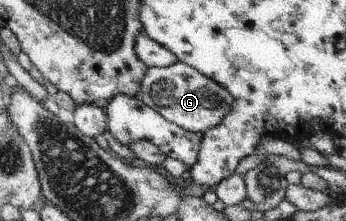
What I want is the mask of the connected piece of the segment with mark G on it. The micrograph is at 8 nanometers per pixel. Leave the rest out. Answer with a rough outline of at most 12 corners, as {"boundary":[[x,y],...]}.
{"boundary":[[182,62],[147,68],[137,98],[197,135],[231,110],[227,89]]}

